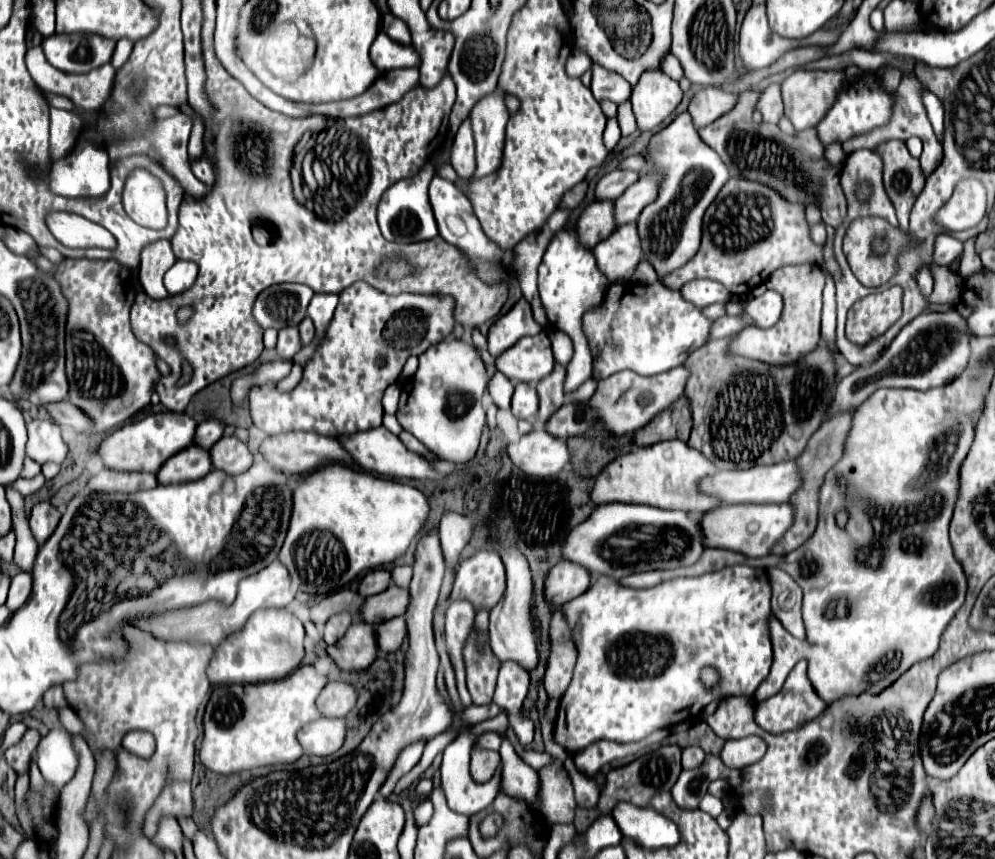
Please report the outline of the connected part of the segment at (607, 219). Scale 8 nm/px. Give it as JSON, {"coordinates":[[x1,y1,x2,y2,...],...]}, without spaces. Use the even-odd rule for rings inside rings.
{"coordinates":[[592,202,584,208,580,218,576,220,576,236,578,242,592,250,602,238,610,236,614,232,614,204,612,202]]}

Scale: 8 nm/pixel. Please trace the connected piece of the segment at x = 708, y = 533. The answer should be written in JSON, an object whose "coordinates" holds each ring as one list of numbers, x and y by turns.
{"coordinates":[[734,504,734,506,718,506,708,510,702,516,702,544,706,548,726,548,732,552,740,552,748,558,766,556,770,546,782,538,782,534,790,528,794,510,790,504]]}

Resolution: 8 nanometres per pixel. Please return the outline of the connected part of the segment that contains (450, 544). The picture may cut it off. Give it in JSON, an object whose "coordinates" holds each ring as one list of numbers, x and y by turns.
{"coordinates":[[446,512,440,520,440,544,446,558,446,566,452,568,458,564,458,556,470,540,472,534,472,520,460,516,456,512]]}

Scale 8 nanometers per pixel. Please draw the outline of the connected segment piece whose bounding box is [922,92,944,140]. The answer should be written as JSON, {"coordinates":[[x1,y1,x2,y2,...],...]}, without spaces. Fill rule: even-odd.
{"coordinates":[[926,92,926,96,922,96,928,118,934,126,934,132,938,136,938,140,942,140,942,118,944,118,944,110,942,110,942,102,938,102,938,98,932,92]]}

